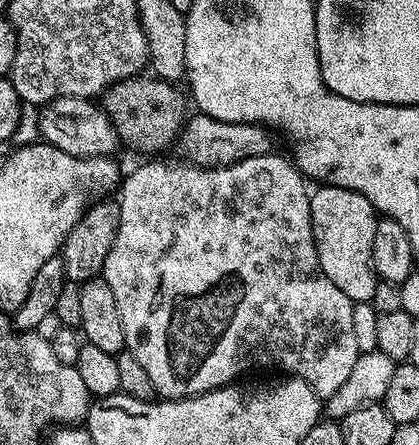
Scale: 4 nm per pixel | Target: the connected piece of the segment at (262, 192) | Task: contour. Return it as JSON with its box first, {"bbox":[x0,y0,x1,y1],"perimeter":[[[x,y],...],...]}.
{"bbox":[103,152,359,400],"perimeter":[[[276,152],[263,156],[255,156],[251,160],[243,160],[230,166],[195,166],[180,164],[172,166],[161,160],[145,160],[129,175],[124,175],[119,186],[119,205],[121,220],[119,232],[111,252],[107,254],[103,277],[105,283],[115,292],[115,300],[119,304],[119,314],[123,320],[125,333],[125,349],[131,351],[135,360],[143,364],[147,376],[151,376],[154,391],[162,399],[196,398],[208,390],[218,390],[220,386],[236,383],[240,374],[253,370],[256,366],[278,366],[286,370],[286,375],[301,378],[324,400],[335,396],[335,392],[343,385],[343,380],[351,376],[351,368],[355,368],[355,360],[359,353],[357,347],[357,326],[353,323],[355,303],[322,272],[315,252],[315,240],[311,228],[311,208],[309,207],[310,187],[300,170],[288,157],[280,158]]]}

